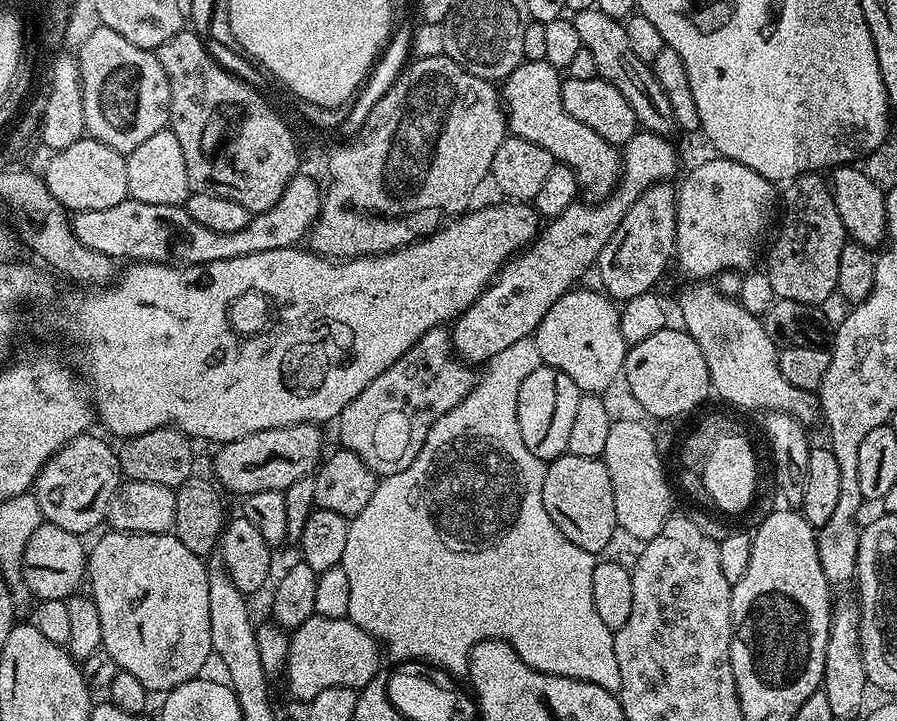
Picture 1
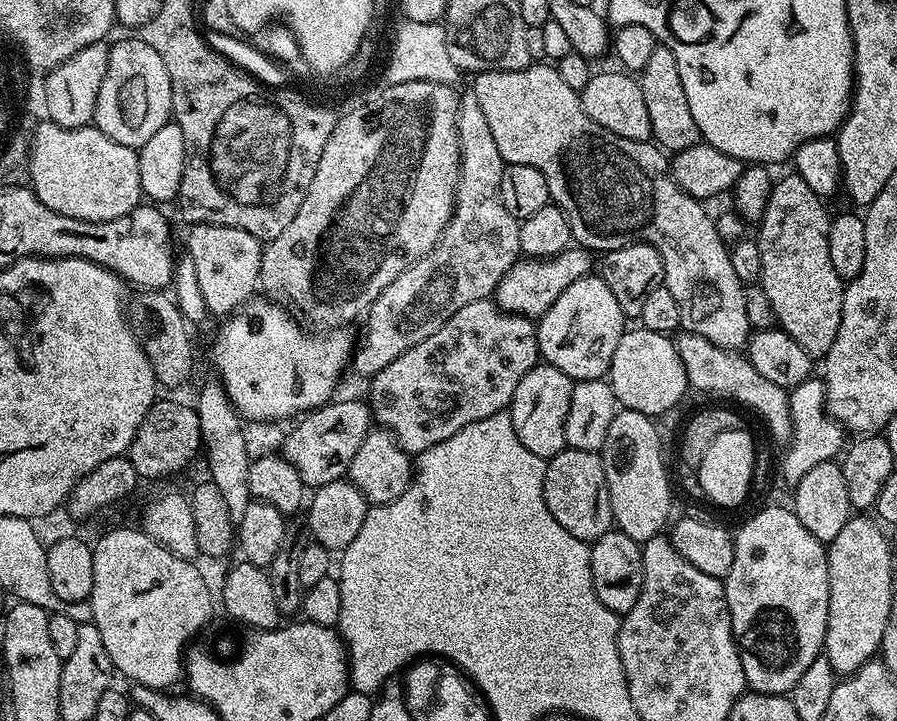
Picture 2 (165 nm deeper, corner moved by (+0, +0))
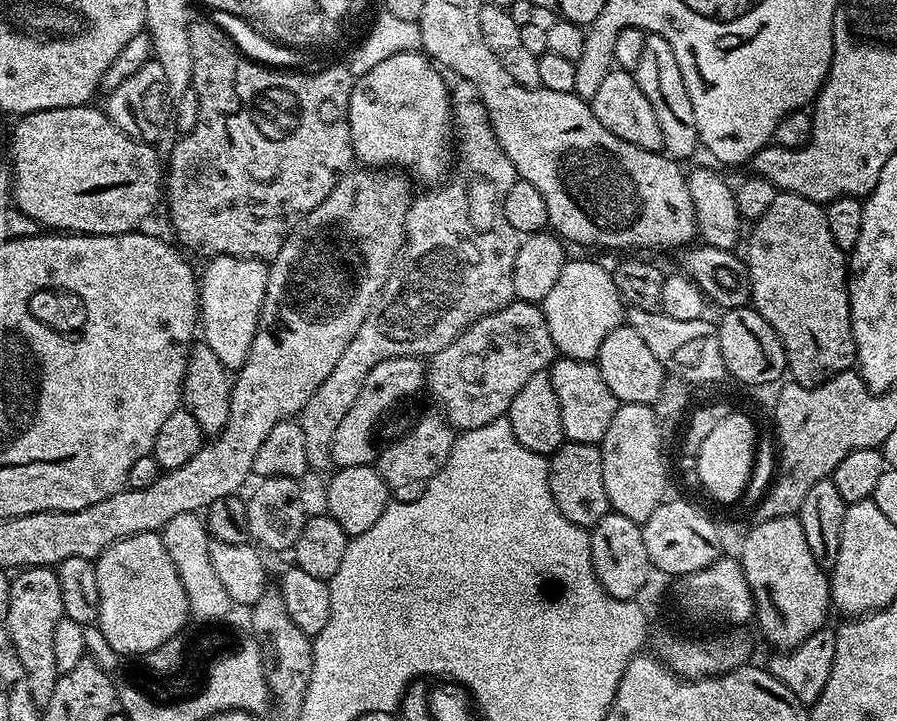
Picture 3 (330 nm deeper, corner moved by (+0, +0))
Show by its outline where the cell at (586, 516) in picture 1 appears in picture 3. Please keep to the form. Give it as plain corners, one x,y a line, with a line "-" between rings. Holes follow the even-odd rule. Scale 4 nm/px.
567,441
553,452
548,460
550,494
562,514
580,528
591,529
610,510
606,498
606,482
602,482
602,454
600,445

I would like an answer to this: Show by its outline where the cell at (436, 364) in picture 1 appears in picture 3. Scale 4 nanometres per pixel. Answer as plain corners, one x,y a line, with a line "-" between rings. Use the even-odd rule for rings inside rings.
513,299
502,310
471,324
461,336
450,342
450,346
430,357
426,364
426,388
432,391
433,398
440,403
439,411
453,429
469,432
501,419
507,413
510,402
514,402
514,394
518,394
518,390
522,390
522,386
526,386
534,374
548,372
557,356
554,338
550,338
550,326
546,326
543,307
536,302

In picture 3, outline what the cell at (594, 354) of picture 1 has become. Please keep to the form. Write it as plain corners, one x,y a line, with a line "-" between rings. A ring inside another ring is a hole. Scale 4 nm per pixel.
565,259
562,274
558,274
558,282
546,294
542,307
557,353
574,360
595,361
606,334
621,327
626,316
626,305
618,286
614,286
611,271
592,260

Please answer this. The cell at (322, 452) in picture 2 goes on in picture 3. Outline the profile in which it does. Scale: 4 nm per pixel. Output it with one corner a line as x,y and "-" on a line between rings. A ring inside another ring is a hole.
399,356
384,359
370,370
363,382
358,398
350,406
349,413
342,418
340,426
335,431
331,444
332,463
335,467
358,466
372,464
378,450
372,440
374,426
380,418
402,398
406,398
421,390
427,383
427,369
425,363
415,356

